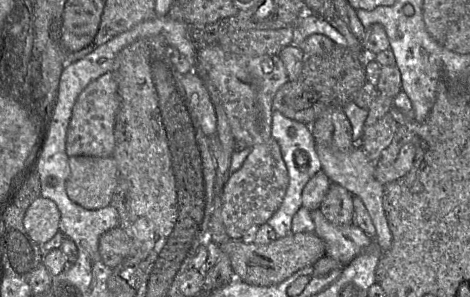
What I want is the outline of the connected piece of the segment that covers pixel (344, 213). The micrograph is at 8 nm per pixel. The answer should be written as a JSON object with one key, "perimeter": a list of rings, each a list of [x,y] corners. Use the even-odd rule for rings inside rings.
{"perimeter":[[[331,183],[321,203],[324,217],[333,224],[353,223],[352,194],[337,183]]]}

